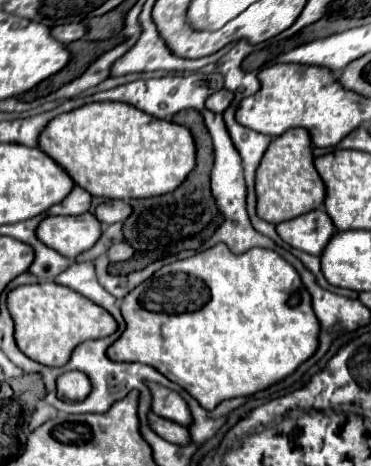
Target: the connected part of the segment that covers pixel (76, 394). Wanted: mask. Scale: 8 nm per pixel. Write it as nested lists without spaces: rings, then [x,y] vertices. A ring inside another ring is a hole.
[[[68,371],[60,375],[56,387],[58,387],[58,397],[62,401],[84,401],[92,389],[88,377],[80,371]]]

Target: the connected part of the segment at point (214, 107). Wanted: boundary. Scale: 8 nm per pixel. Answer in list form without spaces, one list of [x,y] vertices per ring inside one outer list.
[[[220,89],[216,93],[212,93],[208,99],[206,99],[206,109],[214,111],[214,113],[222,113],[232,101],[232,93],[226,91],[226,89]]]

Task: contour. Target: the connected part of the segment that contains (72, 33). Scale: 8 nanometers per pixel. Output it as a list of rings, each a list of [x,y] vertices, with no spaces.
[[[74,23],[58,25],[58,27],[52,29],[52,37],[56,37],[56,41],[60,41],[64,45],[72,43],[72,41],[78,41],[80,37],[84,37],[84,33],[86,33],[86,27],[84,25],[74,25]]]

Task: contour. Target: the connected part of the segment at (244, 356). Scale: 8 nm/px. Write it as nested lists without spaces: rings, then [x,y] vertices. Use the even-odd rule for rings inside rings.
[[[218,243],[188,259],[164,265],[122,299],[120,311],[126,329],[120,339],[108,347],[108,357],[154,367],[186,389],[208,411],[224,399],[252,395],[288,377],[318,347],[320,325],[312,311],[310,295],[296,269],[272,249],[256,247],[234,255],[224,243]]]

